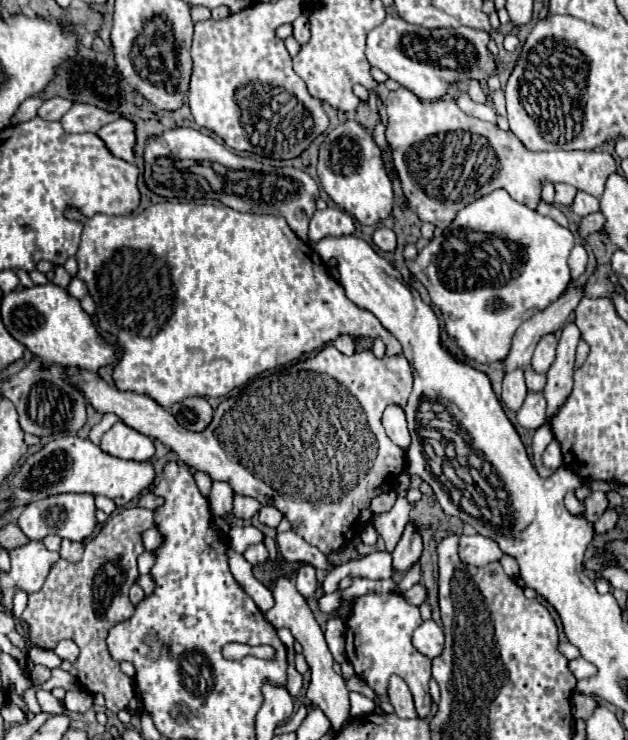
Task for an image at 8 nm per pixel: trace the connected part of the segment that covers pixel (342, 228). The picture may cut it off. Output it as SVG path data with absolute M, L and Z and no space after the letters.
M328 207L324 211L314 213L308 235L312 241L320 241L328 235L354 235L354 231L354 219L346 211Z

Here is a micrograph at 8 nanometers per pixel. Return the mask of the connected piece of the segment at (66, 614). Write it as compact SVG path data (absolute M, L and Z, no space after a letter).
M126 507L120 511L114 511L106 525L100 529L100 533L86 541L86 551L84 557L78 563L70 563L60 559L48 573L48 579L44 587L36 593L28 595L28 605L22 613L22 619L30 625L30 643L38 645L42 649L54 649L56 641L62 639L72 639L80 647L80 657L74 663L76 673L78 673L78 683L88 691L88 693L102 693L106 697L106 709L118 713L120 709L128 707L128 701L134 697L134 683L128 675L120 671L118 661L114 661L108 653L106 647L106 635L110 627L114 627L120 621L126 621L128 617L134 615L134 605L128 599L128 589L130 585L140 577L138 573L138 557L146 551L142 543L142 533L146 529L154 527L154 513L144 507Z

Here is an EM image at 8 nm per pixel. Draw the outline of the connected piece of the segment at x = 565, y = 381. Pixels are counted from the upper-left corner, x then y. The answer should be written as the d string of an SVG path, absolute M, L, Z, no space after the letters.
M570 321L564 327L562 337L558 341L556 361L548 369L548 383L544 387L544 397L548 403L548 421L560 409L560 405L568 399L568 395L572 393L574 355L576 355L578 341L580 341L580 331L574 325L574 321Z

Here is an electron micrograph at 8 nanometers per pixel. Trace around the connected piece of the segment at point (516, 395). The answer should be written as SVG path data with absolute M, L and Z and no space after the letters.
M516 369L516 371L510 371L504 375L504 381L502 381L502 401L506 403L508 409L512 411L518 411L526 399L526 383L524 383L524 371L522 369Z

